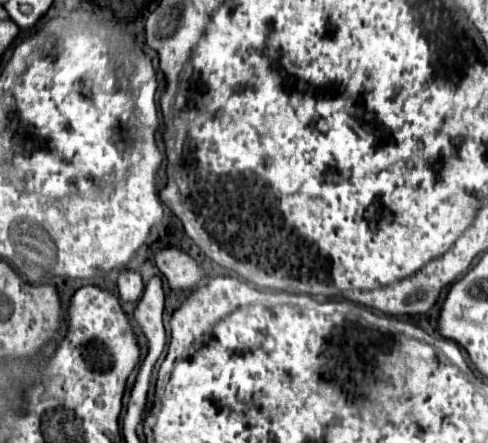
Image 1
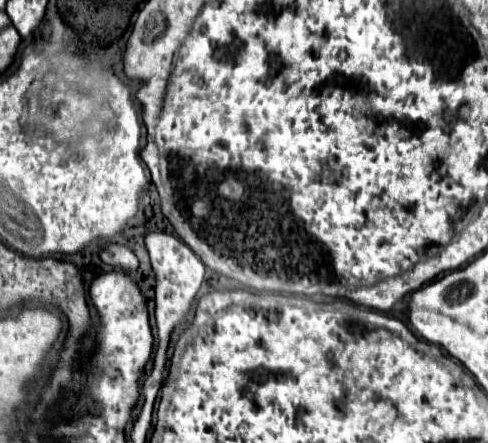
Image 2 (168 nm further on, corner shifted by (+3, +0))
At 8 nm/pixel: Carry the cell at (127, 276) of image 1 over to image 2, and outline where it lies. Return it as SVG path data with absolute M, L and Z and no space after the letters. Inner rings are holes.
M111 242L105 248L101 248L99 256L101 256L101 260L105 264L109 264L113 268L123 268L127 272L133 272L139 266L139 260L133 254L133 250L127 248L127 246L123 246L123 244L117 244L117 242Z

